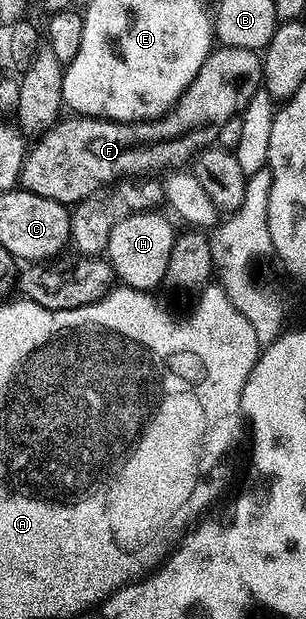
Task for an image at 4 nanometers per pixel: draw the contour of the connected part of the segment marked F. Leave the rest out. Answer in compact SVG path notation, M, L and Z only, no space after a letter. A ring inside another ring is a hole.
M240 47L215 48L204 59L200 71L196 71L196 79L188 83L178 102L164 117L152 121L132 122L109 121L103 117L81 115L67 116L67 121L66 118L59 119L47 133L43 133L29 146L18 176L21 188L33 195L58 200L64 206L74 207L86 197L97 194L103 187L123 178L149 178L151 175L181 170L189 166L192 159L207 148L206 133L213 134L224 123L228 123L228 119L239 116L252 99L252 95L260 92L261 85L262 58L255 50Z

